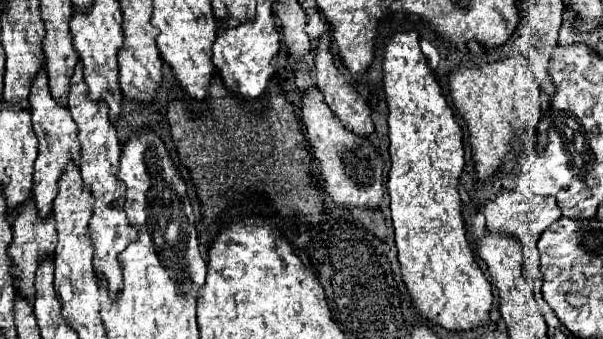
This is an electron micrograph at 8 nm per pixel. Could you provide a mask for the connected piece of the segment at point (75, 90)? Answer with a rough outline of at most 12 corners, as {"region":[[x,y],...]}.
{"region":[[81,62],[69,110],[79,168],[95,198],[89,232],[95,272],[119,292],[131,238],[117,178],[119,140],[107,102],[87,98]]}

